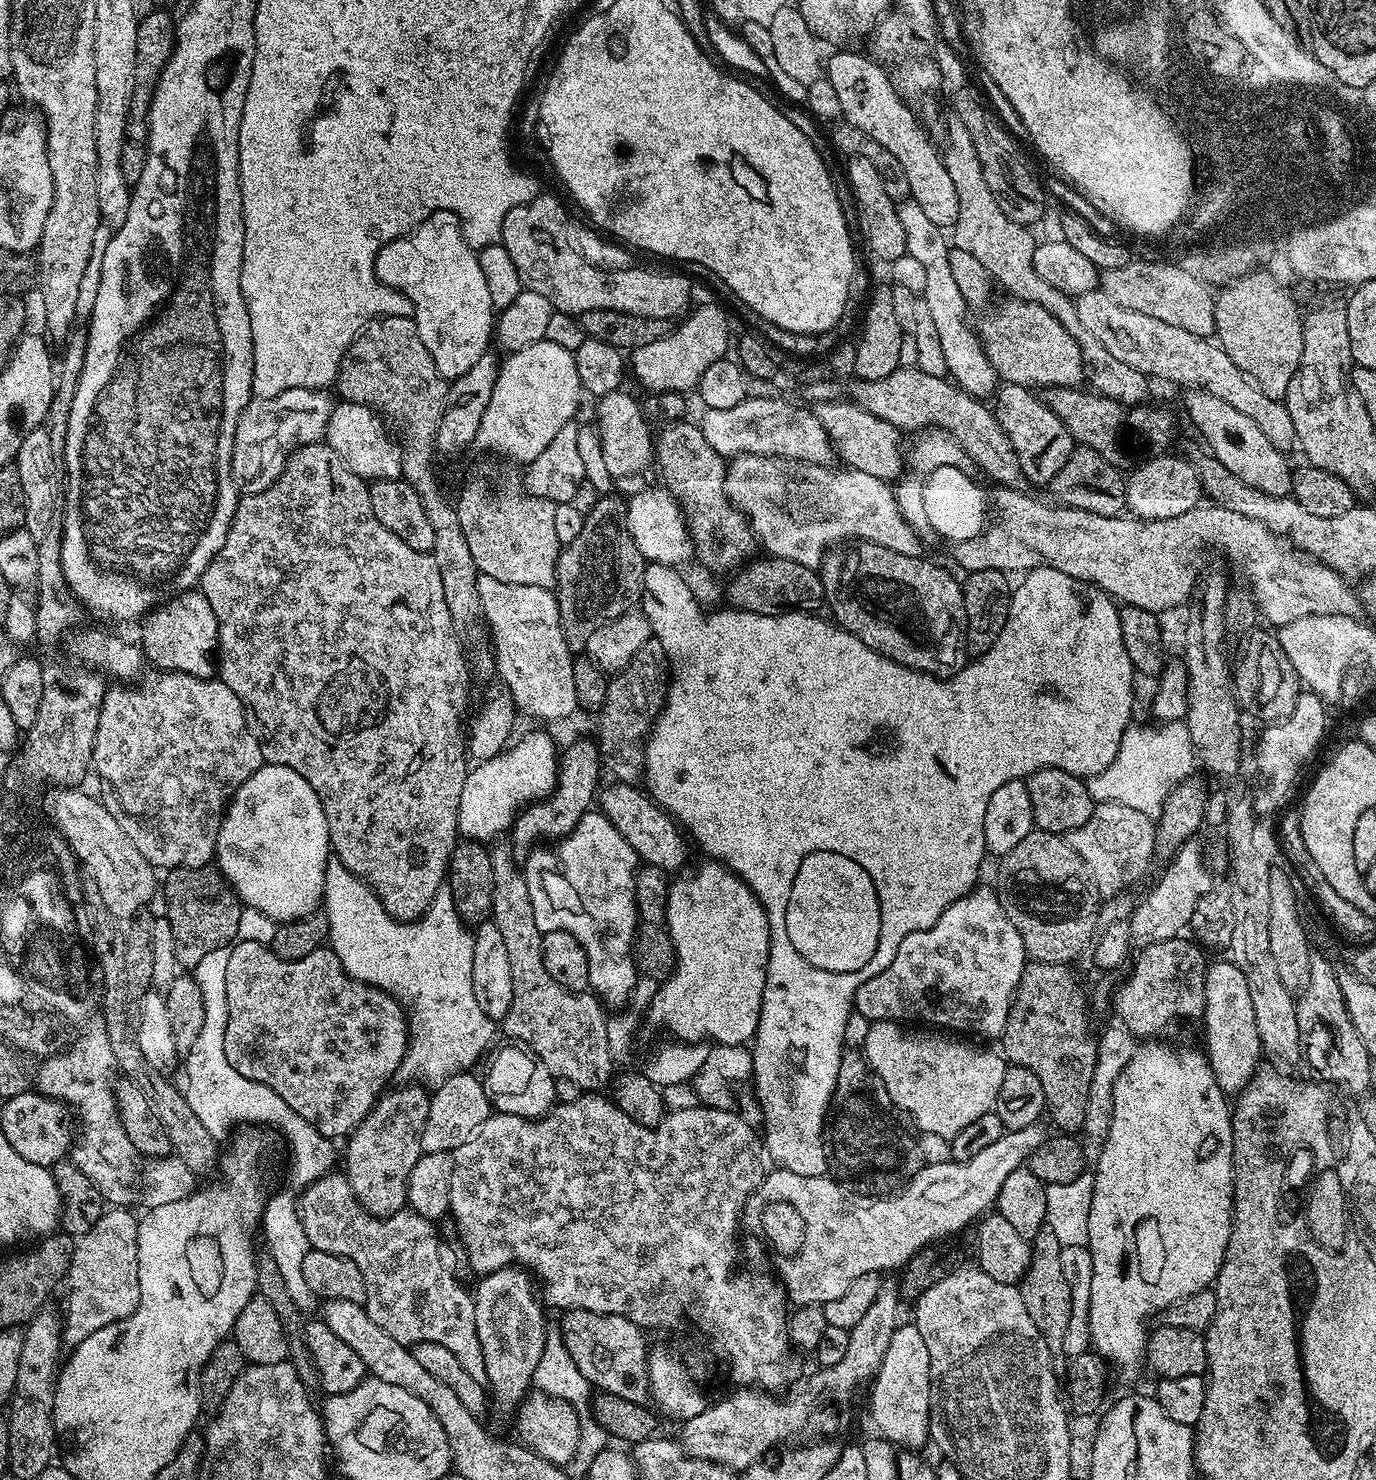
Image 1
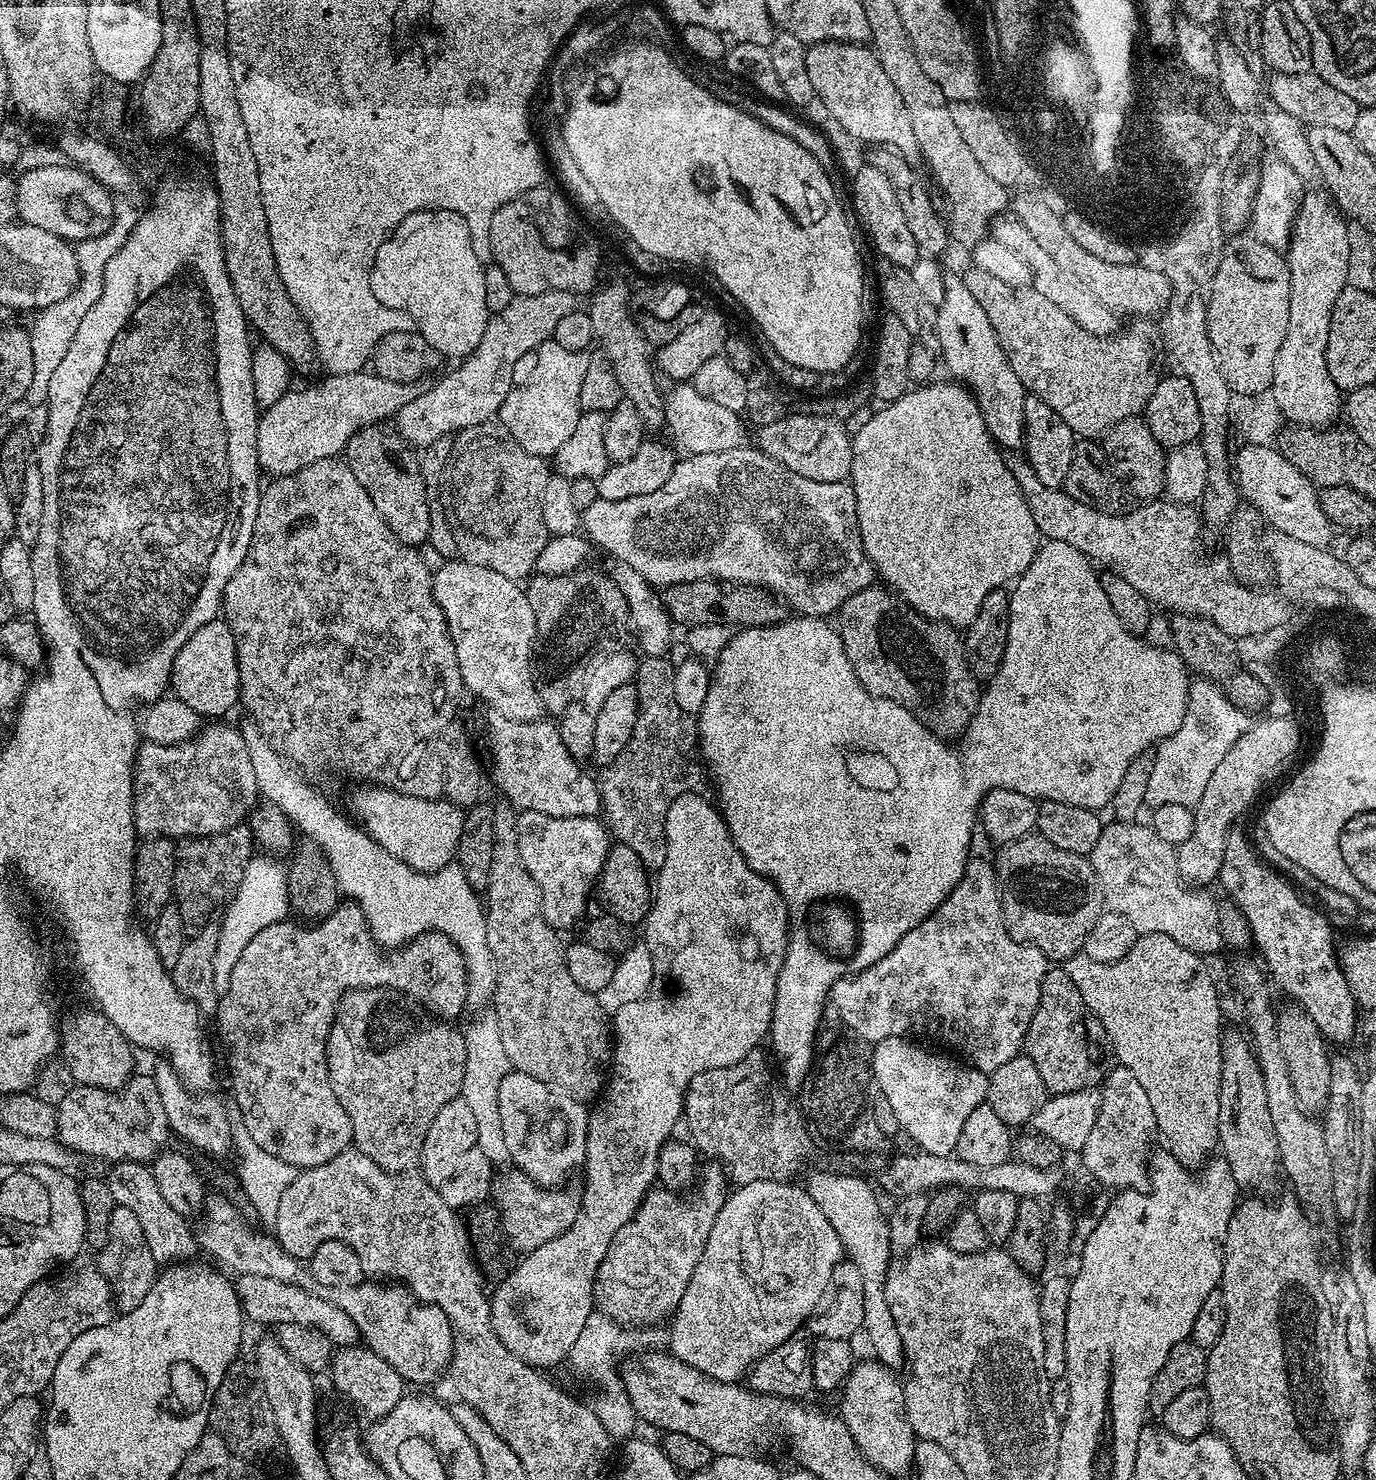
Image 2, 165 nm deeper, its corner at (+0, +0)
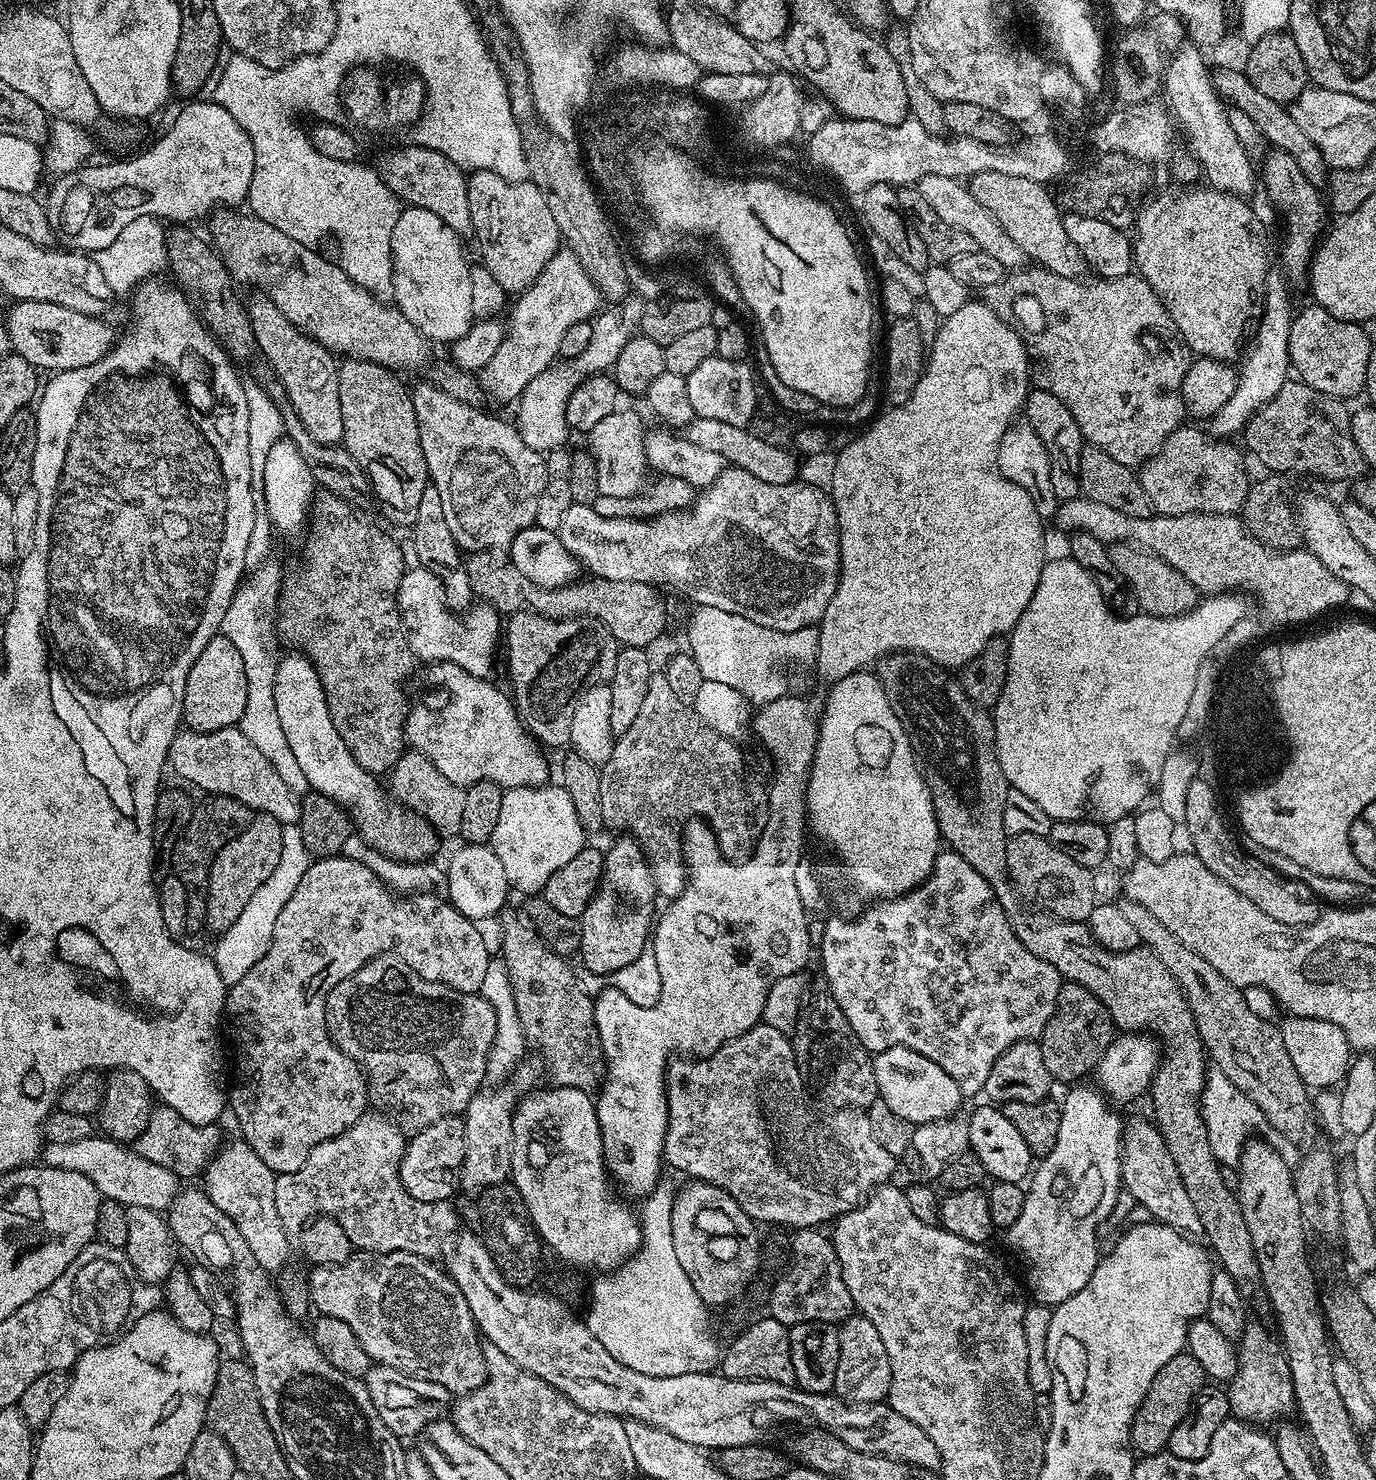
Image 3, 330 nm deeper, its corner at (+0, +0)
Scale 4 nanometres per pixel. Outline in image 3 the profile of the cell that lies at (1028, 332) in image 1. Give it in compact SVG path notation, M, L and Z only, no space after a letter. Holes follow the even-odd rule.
M1129 274L1120 280L1092 278L1088 282L1092 288L1072 288L1072 284L1068 284L1068 304L1064 304L1064 296L1060 296L1060 316L1048 316L1048 324L1044 324L1044 312L1036 312L1036 308L1032 308L1032 312L1028 312L1028 308L1020 308L1020 312L1024 312L1024 316L1020 316L1020 328L1024 328L1024 332L1044 332L1044 328L1048 328L1048 336L1028 336L1024 346L1028 349L1029 361L1035 365L1035 387L1046 390L1054 394L1054 398L1062 398L1062 402L1066 402L1066 410L1074 414L1074 422L1078 422L1078 430L1087 443L1098 446L1106 454L1110 454L1114 462L1122 462L1128 468L1136 470L1166 443L1176 428L1185 423L1186 407L1181 396L1181 388L1189 368L1190 353L1177 333L1176 323L1172 321L1172 315L1169 314L1167 306L1145 277Z

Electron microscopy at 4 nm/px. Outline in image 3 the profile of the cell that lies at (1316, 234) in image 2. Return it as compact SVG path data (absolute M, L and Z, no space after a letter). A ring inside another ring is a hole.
M1277 150L1269 151L1269 156L1264 160L1264 174L1262 170L1262 186L1268 191L1268 196L1272 199L1272 204L1278 211L1284 215L1284 224L1288 227L1288 233L1284 236L1284 261L1282 267L1289 281L1302 281L1309 275L1309 265L1312 262L1313 255L1317 250L1318 241L1321 239L1320 231L1324 228L1324 204L1326 208L1326 200L1320 197L1321 189L1315 184L1311 184L1306 178L1304 171L1298 166L1298 162L1286 152Z

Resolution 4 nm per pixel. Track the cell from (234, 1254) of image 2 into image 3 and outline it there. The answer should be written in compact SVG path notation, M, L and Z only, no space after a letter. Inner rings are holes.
M353 1251L352 1257L341 1264L313 1267L308 1276L307 1295L310 1304L321 1316L338 1318L354 1330L358 1342L366 1350L369 1361L394 1366L411 1376L442 1386L449 1394L467 1394L474 1391L488 1376L484 1344L480 1330L466 1306L462 1290L452 1281L443 1267L429 1257L409 1252Z

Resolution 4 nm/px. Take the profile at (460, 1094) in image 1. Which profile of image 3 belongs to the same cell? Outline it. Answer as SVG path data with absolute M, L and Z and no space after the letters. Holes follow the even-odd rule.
M441 1116L438 1122L426 1126L426 1130L415 1133L407 1141L404 1149L404 1157L400 1163L400 1177L402 1186L420 1202L448 1202L452 1195L460 1188L460 1167L464 1164L464 1151L466 1150L466 1130L464 1121L460 1116Z

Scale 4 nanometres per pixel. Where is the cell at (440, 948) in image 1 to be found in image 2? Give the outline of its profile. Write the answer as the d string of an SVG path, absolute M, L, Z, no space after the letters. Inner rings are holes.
M255 723L243 725L242 731L254 762L259 795L280 808L295 825L300 824L303 835L324 851L341 893L360 907L372 937L381 949L395 950L423 932L446 934L456 943L466 962L471 999L491 1001L496 985L496 967L494 954L490 954L490 942L486 942L485 905L470 882L466 882L466 874L462 874L460 865L449 862L436 872L415 872L378 847L363 828L347 815L344 817L318 789L311 788L303 780L305 777L269 744Z

